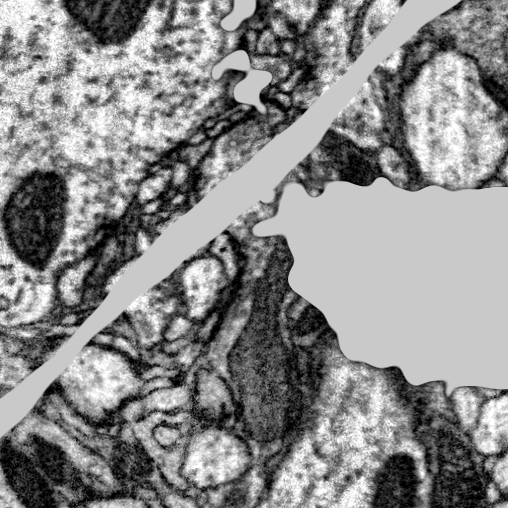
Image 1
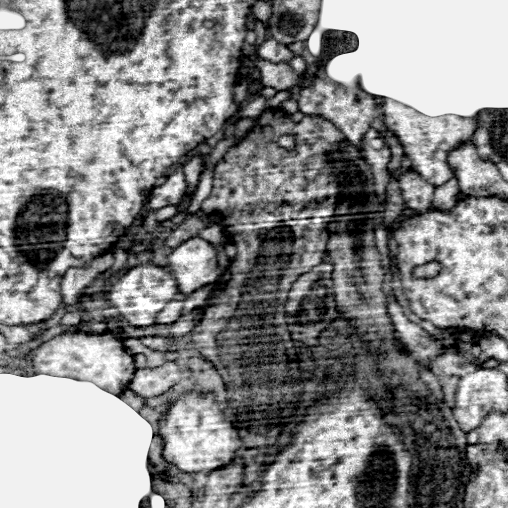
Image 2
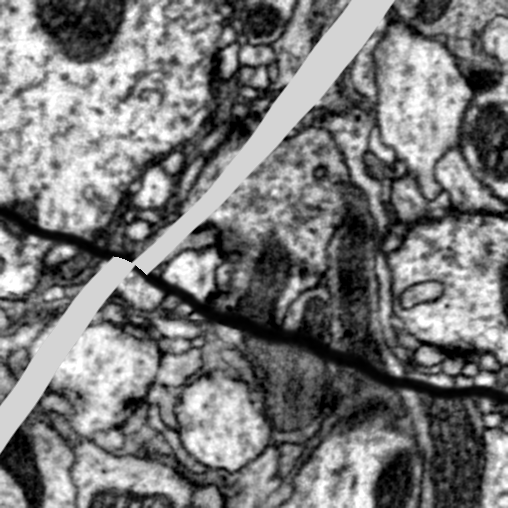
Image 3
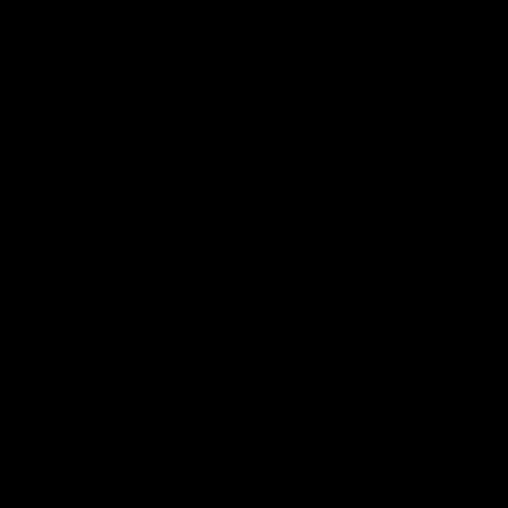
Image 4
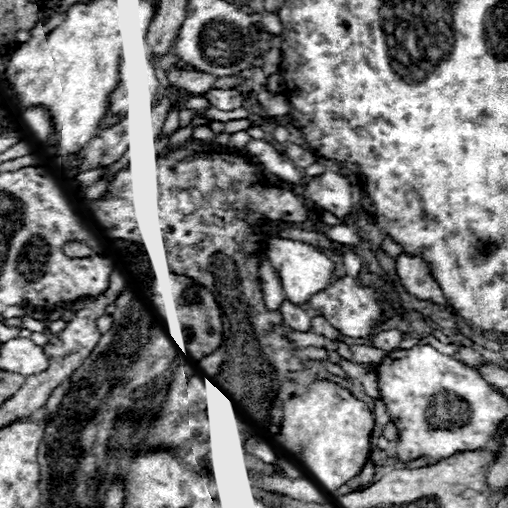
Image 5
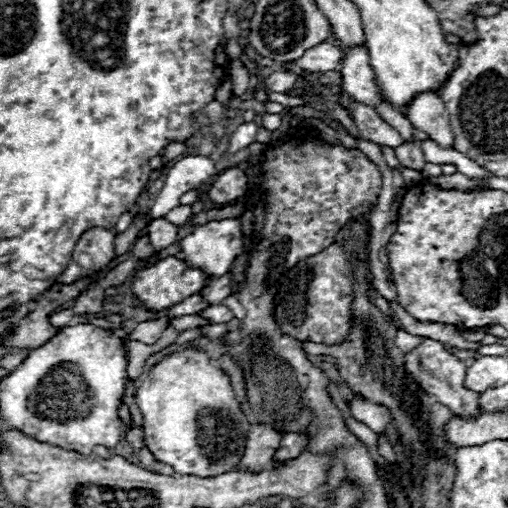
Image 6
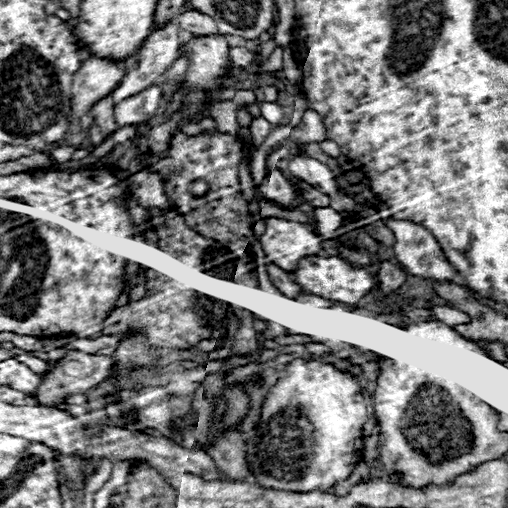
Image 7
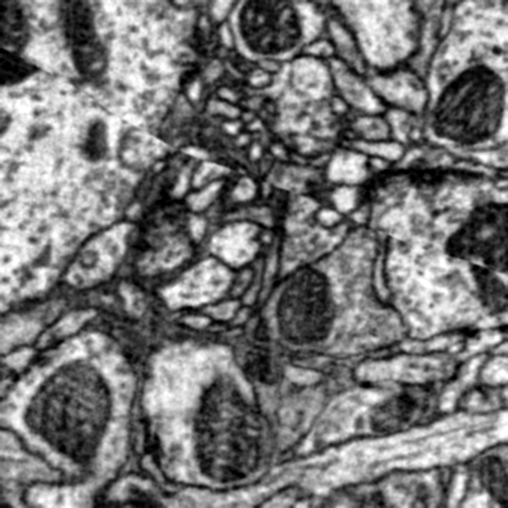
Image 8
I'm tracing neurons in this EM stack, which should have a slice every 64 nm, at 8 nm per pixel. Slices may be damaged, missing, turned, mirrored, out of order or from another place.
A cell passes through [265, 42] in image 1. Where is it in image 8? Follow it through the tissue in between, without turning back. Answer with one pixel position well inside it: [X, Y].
[323, 49]

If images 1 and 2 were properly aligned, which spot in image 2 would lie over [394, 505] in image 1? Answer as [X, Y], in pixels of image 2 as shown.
[379, 487]

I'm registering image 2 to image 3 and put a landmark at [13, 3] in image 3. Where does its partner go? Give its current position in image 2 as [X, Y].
[41, 4]

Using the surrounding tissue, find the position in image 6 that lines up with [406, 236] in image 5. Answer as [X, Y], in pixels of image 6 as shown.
[108, 220]

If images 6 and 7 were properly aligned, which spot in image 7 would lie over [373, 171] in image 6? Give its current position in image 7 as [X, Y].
[142, 150]

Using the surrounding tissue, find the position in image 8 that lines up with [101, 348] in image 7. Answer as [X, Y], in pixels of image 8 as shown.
[415, 349]

